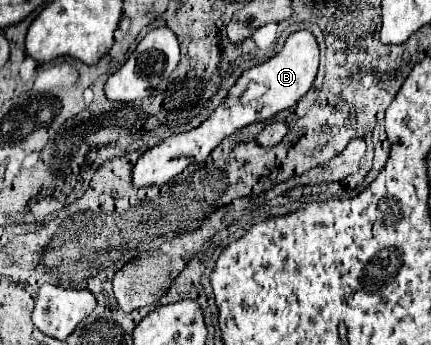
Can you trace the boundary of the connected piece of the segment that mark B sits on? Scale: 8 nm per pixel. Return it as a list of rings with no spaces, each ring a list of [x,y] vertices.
[[[300,30],[288,36],[284,48],[270,60],[266,60],[260,66],[254,66],[246,70],[238,82],[230,88],[226,100],[194,130],[186,134],[174,134],[166,138],[162,144],[146,150],[132,172],[132,182],[136,188],[150,186],[150,184],[164,184],[172,180],[178,172],[182,172],[188,164],[192,162],[202,162],[208,158],[208,154],[230,134],[236,130],[256,122],[256,120],[266,120],[272,118],[274,114],[294,106],[312,86],[316,72],[318,72],[318,60],[320,60],[320,50],[318,42],[312,32]]]

